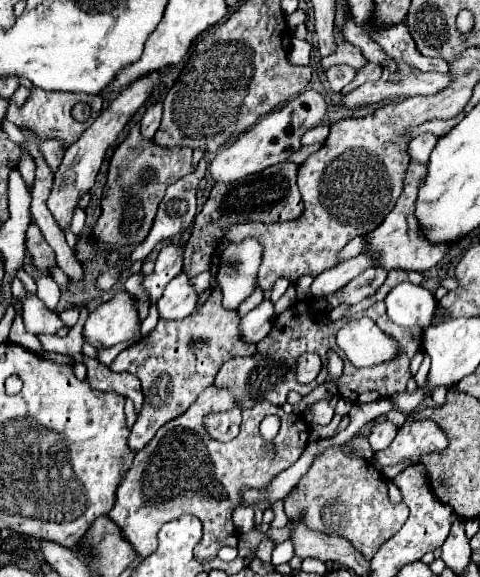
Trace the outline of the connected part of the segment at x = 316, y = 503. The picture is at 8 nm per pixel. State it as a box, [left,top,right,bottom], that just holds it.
[285,447,409,559]

